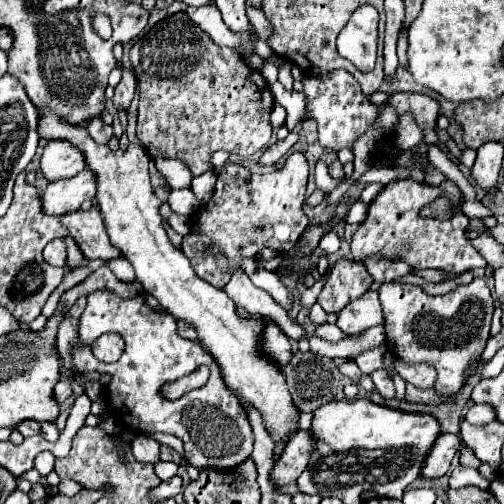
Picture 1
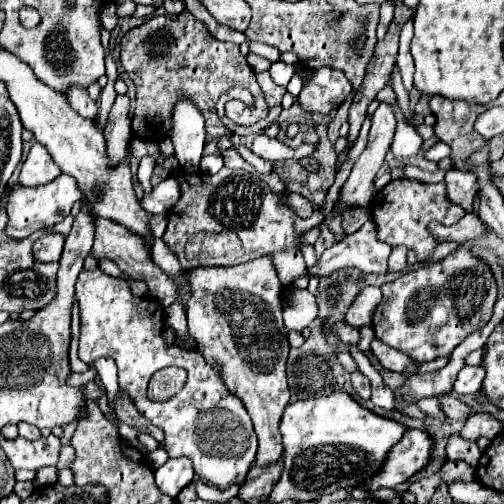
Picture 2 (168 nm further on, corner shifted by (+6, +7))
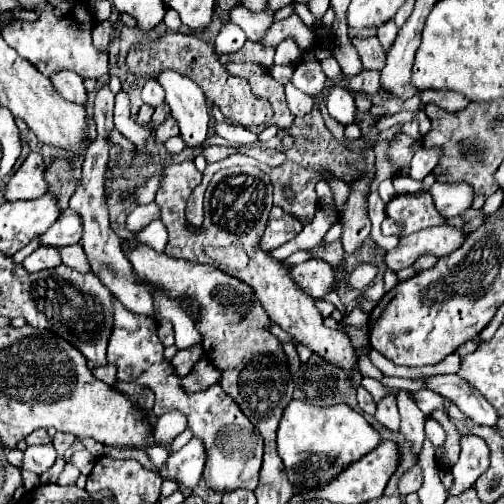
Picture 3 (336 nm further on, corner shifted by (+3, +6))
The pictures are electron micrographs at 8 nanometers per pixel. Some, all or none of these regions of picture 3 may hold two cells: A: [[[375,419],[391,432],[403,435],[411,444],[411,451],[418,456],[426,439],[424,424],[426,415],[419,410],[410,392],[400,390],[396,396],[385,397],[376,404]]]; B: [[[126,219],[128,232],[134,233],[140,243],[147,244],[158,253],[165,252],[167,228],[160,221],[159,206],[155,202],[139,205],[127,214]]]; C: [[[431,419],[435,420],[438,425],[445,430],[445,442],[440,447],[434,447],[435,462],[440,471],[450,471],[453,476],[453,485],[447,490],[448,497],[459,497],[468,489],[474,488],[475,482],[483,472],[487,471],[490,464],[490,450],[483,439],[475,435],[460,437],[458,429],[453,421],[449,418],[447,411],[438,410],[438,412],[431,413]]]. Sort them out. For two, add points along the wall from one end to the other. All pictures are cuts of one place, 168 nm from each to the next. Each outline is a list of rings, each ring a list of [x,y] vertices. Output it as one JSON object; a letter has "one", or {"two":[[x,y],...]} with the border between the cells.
{"A":{"two":[[396,396],[399,414],[400,431]]},"B":{"two":[[159,220],[151,221],[135,234]]},"C":{"two":[[462,438],[459,441],[457,460],[450,470]]}}

